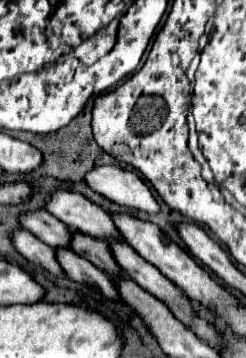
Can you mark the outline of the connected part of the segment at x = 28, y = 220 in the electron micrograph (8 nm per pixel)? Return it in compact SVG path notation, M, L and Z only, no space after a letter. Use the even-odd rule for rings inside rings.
M33 211L33 213L25 213L21 217L21 223L25 229L29 229L37 239L41 239L43 243L47 243L49 247L57 249L57 247L67 247L71 241L71 229L61 223L59 219L55 219L51 213L47 211Z

